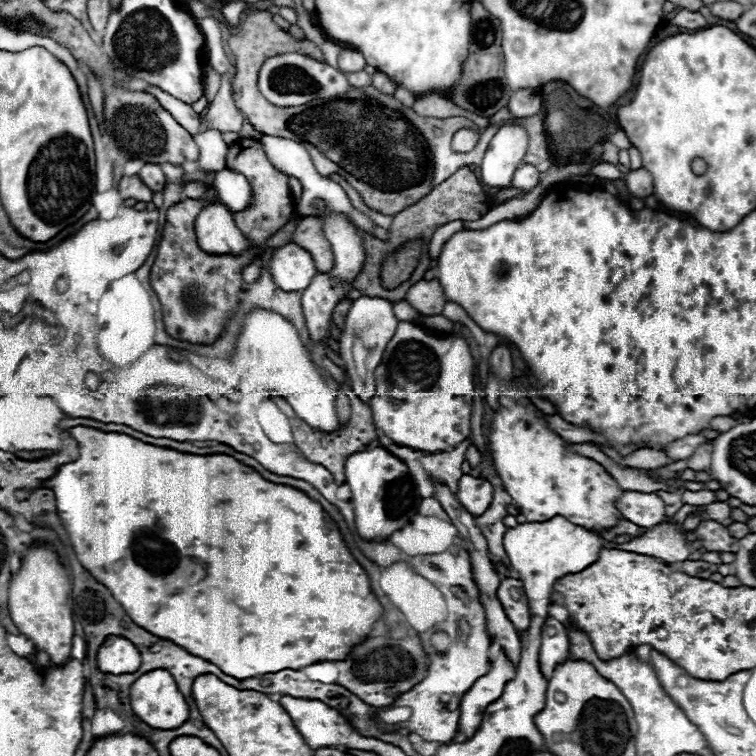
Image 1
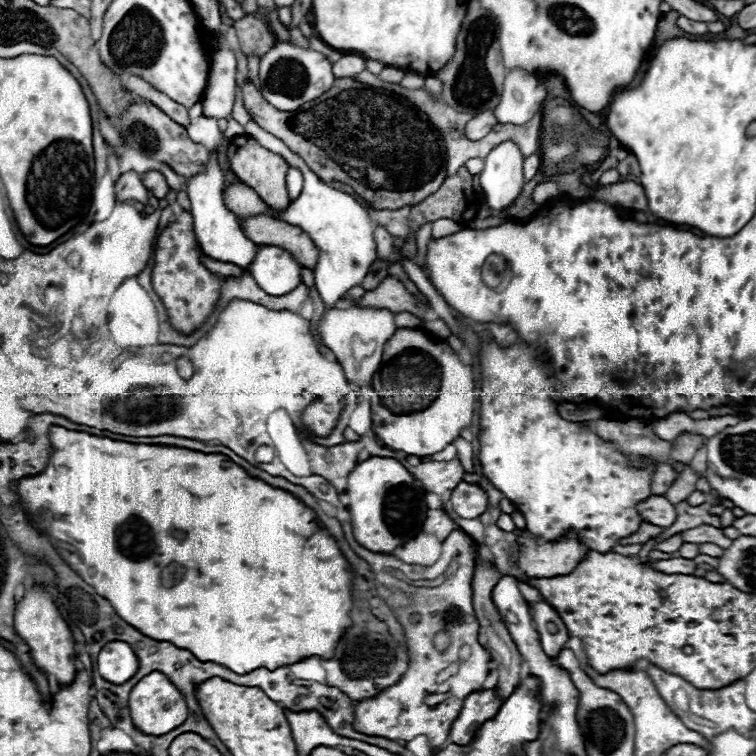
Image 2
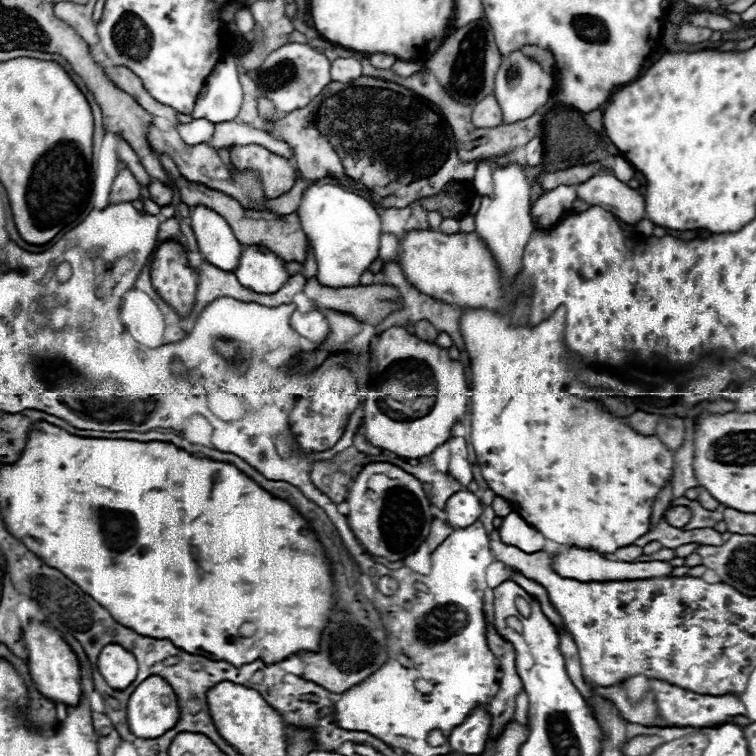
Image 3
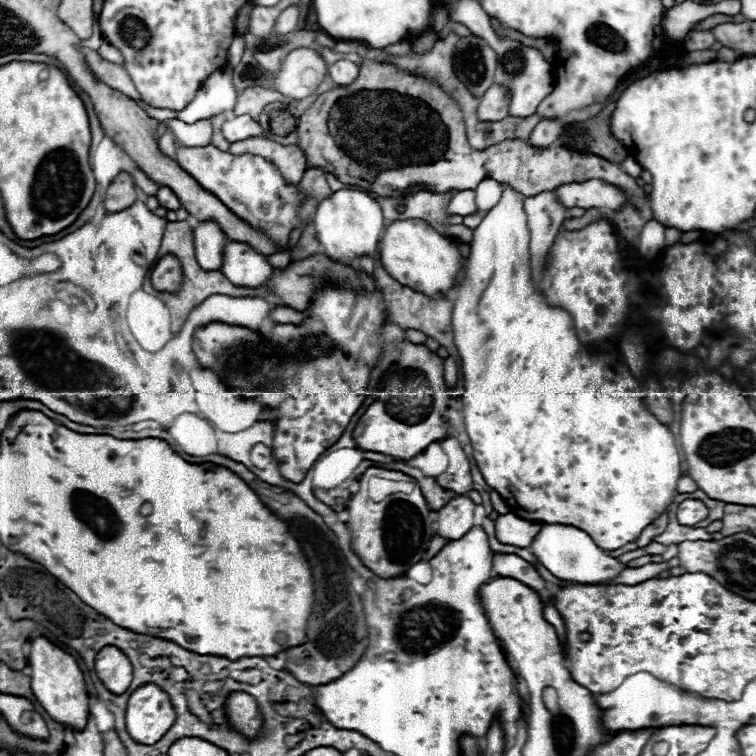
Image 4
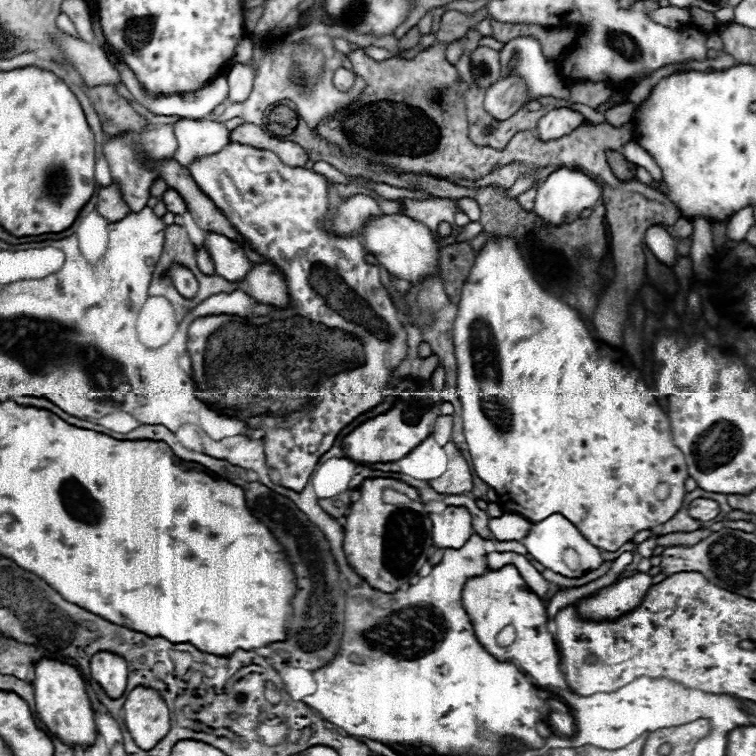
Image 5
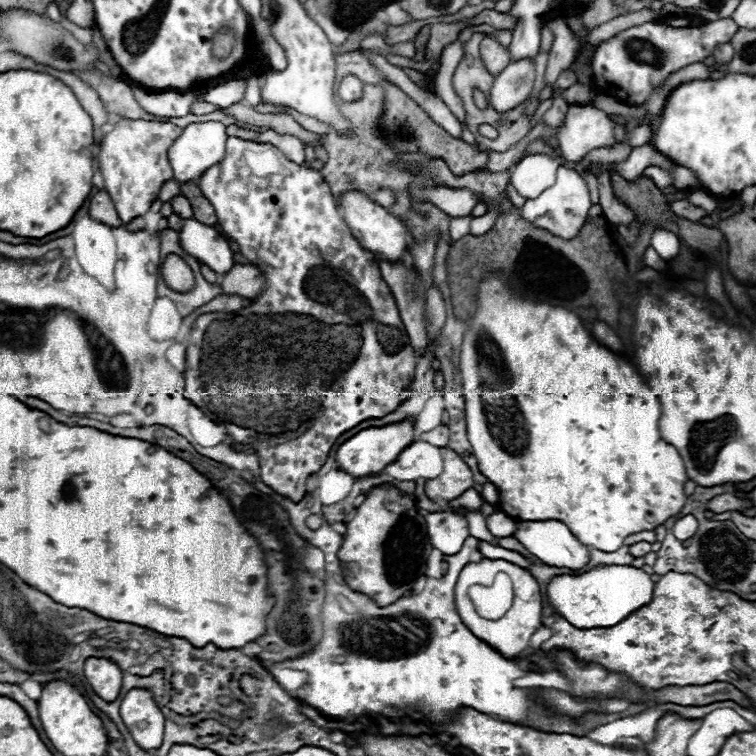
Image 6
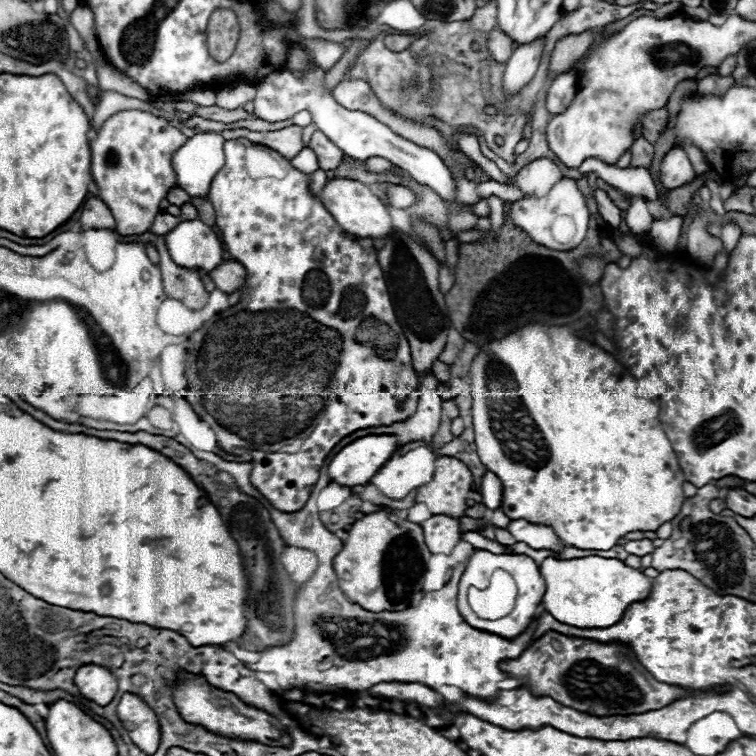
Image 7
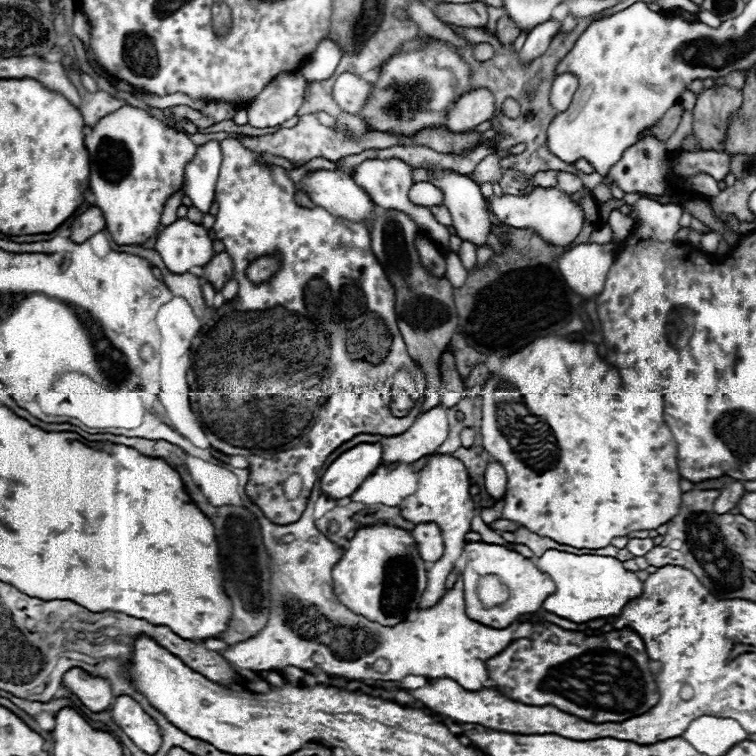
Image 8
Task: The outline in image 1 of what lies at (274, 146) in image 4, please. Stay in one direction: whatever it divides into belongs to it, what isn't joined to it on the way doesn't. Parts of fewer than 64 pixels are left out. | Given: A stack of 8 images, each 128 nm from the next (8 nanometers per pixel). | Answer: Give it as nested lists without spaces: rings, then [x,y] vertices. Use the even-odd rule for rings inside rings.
[[[238,138],[236,142],[232,142],[228,146],[228,156],[226,156],[226,168],[234,170],[234,172],[242,172],[250,186],[254,188],[254,202],[248,210],[244,212],[236,212],[234,220],[236,226],[242,230],[242,234],[246,234],[246,238],[250,238],[250,242],[254,244],[264,244],[276,230],[280,230],[288,216],[294,210],[294,202],[290,198],[290,190],[288,190],[288,176],[282,174],[276,166],[270,164],[262,144],[254,138]]]

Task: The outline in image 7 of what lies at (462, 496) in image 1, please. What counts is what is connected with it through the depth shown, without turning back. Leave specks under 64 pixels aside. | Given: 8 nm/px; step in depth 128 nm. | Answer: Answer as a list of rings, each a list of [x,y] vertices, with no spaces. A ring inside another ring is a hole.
[[[432,516],[424,520],[422,524],[426,546],[430,554],[450,554],[452,548],[462,540],[462,532],[458,528],[458,522],[448,516]]]

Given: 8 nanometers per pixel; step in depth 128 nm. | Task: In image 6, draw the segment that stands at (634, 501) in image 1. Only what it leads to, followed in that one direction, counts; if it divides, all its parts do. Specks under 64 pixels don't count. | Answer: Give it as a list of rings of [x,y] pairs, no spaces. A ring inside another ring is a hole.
[[[720,494],[716,498],[712,498],[706,506],[708,510],[720,514],[720,512],[742,512],[742,510],[748,510],[752,508],[752,502],[746,500],[746,498],[738,498],[736,494]]]

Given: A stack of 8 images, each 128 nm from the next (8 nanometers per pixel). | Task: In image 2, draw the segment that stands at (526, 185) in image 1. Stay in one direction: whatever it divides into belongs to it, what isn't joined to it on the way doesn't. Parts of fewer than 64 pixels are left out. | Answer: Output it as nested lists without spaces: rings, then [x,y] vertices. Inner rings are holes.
[[[532,154],[532,156],[524,158],[524,178],[526,178],[526,182],[536,176],[538,168],[540,168],[540,156],[538,154]]]

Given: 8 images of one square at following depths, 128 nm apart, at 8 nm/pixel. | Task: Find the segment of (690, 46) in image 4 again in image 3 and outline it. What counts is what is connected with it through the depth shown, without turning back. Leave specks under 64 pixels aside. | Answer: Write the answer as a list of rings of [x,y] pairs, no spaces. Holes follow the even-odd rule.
[[[686,22],[678,28],[678,40],[686,42],[686,44],[700,44],[700,42],[710,40],[710,36],[712,36],[710,30],[698,28],[698,26],[692,26],[692,24],[686,24]]]

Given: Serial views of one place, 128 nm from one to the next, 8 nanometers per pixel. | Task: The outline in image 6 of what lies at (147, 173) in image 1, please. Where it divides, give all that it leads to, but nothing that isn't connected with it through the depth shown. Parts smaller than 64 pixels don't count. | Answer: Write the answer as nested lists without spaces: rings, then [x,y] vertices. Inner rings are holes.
[[[176,196],[172,202],[172,208],[174,208],[174,214],[178,214],[180,218],[192,218],[194,216],[194,212],[192,212],[192,206],[190,206],[190,202],[186,200],[186,198],[182,198],[182,196]]]

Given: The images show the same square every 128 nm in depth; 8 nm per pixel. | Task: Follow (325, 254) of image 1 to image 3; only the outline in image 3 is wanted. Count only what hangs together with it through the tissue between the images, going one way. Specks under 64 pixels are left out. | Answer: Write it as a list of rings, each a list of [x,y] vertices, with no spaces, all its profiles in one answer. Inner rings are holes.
[[[178,176],[176,180],[176,188],[180,192],[180,200],[184,204],[188,204],[190,208],[202,204],[206,208],[212,208],[214,212],[222,214],[222,218],[226,218],[226,222],[230,224],[230,228],[234,230],[234,236],[238,238],[240,244],[258,244],[268,248],[270,252],[274,252],[276,256],[280,256],[282,260],[290,262],[304,262],[306,258],[306,234],[302,230],[302,224],[298,220],[296,214],[288,214],[288,216],[276,216],[272,212],[252,212],[252,210],[242,210],[242,206],[238,206],[238,202],[234,202],[232,198],[226,198],[226,194],[218,194],[218,190],[210,190],[202,184],[196,182],[188,182],[184,176]]]

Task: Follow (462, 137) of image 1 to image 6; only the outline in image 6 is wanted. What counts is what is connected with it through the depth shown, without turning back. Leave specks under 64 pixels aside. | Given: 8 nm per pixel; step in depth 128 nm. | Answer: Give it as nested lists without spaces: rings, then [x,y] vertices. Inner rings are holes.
[[[530,58],[510,62],[494,80],[490,90],[490,104],[496,110],[512,110],[530,98],[534,88],[536,62]]]

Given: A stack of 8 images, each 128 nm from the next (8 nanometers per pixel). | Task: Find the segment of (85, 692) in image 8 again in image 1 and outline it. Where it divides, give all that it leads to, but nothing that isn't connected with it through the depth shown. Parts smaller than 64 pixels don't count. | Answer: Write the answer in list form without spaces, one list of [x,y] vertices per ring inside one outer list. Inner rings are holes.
[[[106,638],[98,650],[98,668],[104,674],[132,674],[140,668],[140,654],[126,638]]]

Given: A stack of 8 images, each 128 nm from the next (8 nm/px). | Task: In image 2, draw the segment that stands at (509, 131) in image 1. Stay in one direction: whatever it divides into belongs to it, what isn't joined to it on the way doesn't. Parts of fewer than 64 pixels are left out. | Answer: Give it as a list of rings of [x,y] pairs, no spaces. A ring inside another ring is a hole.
[[[504,142],[486,156],[486,166],[480,174],[486,204],[492,210],[492,216],[498,216],[502,224],[508,222],[502,216],[502,210],[506,210],[520,196],[524,186],[522,162],[524,156],[518,146],[514,146],[514,142]]]

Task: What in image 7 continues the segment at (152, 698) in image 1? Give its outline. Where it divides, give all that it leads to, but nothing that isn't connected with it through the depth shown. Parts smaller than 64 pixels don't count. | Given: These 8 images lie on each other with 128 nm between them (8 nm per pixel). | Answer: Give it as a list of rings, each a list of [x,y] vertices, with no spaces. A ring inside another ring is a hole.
[[[126,692],[116,708],[116,714],[128,730],[132,742],[146,754],[154,754],[160,744],[160,724],[156,714],[138,698]]]

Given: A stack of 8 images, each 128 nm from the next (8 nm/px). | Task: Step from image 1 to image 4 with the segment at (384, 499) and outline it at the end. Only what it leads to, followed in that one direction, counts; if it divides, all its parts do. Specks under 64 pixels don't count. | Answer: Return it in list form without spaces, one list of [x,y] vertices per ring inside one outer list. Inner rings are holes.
[[[368,468],[362,476],[360,476],[360,490],[358,494],[354,494],[348,502],[348,530],[352,536],[352,550],[354,554],[362,560],[362,564],[372,570],[376,576],[380,578],[396,578],[406,574],[406,570],[420,562],[426,560],[426,550],[428,550],[428,542],[434,536],[434,528],[432,528],[432,518],[430,518],[430,506],[426,502],[426,498],[422,496],[420,488],[414,484],[414,492],[412,494],[402,494],[402,492],[394,492],[390,496],[386,496],[386,500],[382,502],[374,502],[368,496],[368,480],[372,476],[380,476],[380,478],[388,478],[388,480],[410,480],[410,476],[402,474],[402,472],[394,472],[394,470],[382,470],[382,468]]]

